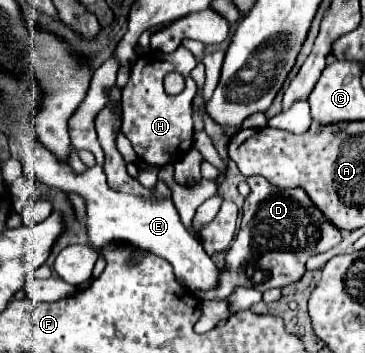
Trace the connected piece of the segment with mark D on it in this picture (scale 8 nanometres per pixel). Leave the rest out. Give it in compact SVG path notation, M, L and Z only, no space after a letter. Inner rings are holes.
M263 176L247 178L251 188L243 204L243 222L235 242L227 252L227 270L219 286L211 292L199 292L203 300L223 300L233 292L233 286L255 290L285 288L305 274L305 264L311 256L335 248L343 240L343 232L325 220L325 214L305 196L303 188L277 188Z

